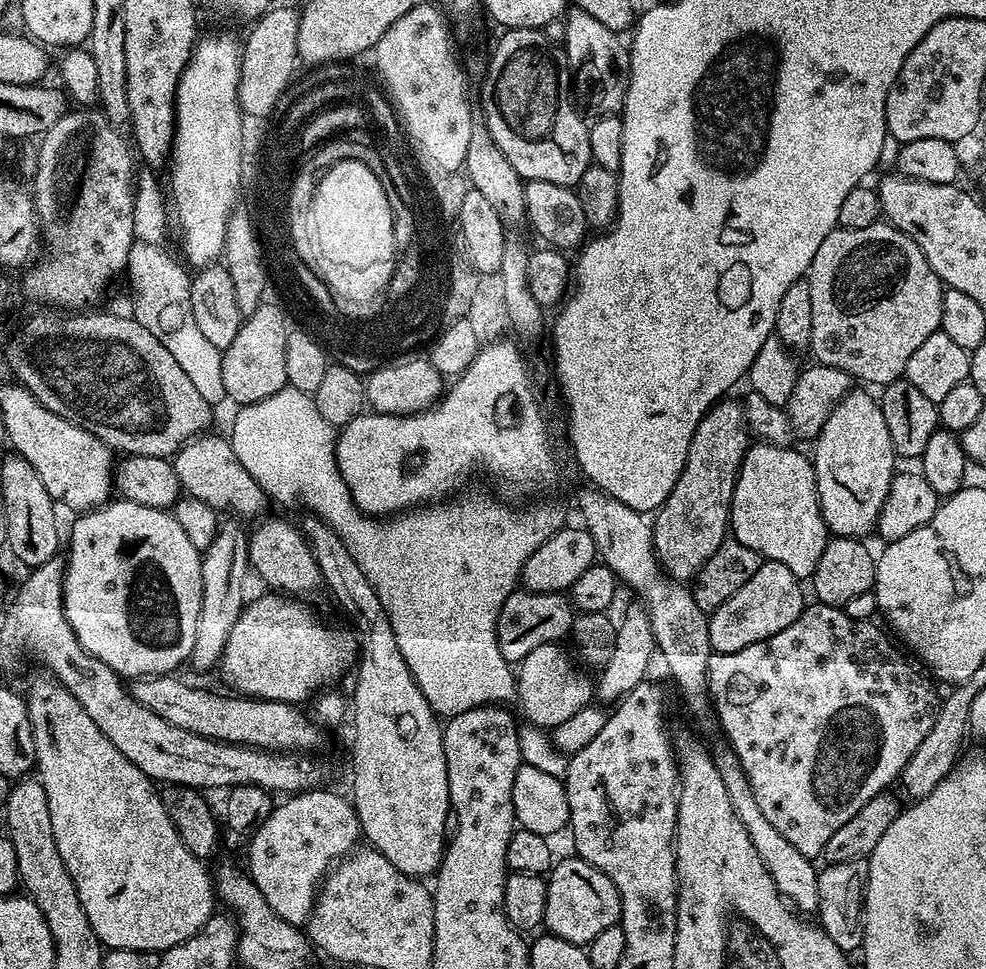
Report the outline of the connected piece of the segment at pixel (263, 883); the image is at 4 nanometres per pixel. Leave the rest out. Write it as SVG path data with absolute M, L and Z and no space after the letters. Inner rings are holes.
M321 786L310 792L298 792L275 805L248 844L246 871L262 890L270 910L286 922L307 925L316 893L330 869L361 843L360 819L347 799Z

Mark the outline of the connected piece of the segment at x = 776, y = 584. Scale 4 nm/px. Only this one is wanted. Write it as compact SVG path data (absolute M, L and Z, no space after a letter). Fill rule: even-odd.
M764 560L760 568L722 606L708 616L708 633L713 652L737 652L746 646L754 646L754 642L762 642L790 626L806 607L804 592L800 589L801 581L782 562Z

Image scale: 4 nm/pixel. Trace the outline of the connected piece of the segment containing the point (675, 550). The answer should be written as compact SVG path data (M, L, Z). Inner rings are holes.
M732 398L717 400L698 422L694 438L690 438L690 450L686 454L682 474L678 482L674 482L674 490L670 490L666 502L651 521L654 550L660 559L660 566L677 582L688 582L695 578L698 570L702 570L702 566L710 558L710 554L714 554L714 550L718 550L718 546L724 544L730 528L732 495L736 476L740 472L740 463L744 461L744 454L750 447L750 433L744 417L743 403L739 399L728 399Z

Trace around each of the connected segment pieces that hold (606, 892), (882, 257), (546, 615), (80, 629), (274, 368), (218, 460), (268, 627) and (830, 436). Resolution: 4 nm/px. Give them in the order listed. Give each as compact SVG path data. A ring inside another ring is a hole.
M569 854L565 860L557 859L553 863L546 876L548 885L546 886L546 914L544 915L543 927L549 933L558 938L562 938L571 944L586 946L602 930L620 922L620 895L602 874L590 862L580 859L575 854Z
M881 222L874 226L862 226L862 230L850 230L838 226L830 234L826 234L822 246L818 246L818 254L814 254L814 262L810 262L806 279L810 282L810 311L814 314L810 352L816 355L813 357L819 363L834 366L857 381L865 380L866 383L877 384L877 386L893 384L903 377L906 362L910 362L914 350L918 350L918 346L922 346L922 342L926 342L926 338L930 338L930 334L940 331L942 298L946 285L943 280L938 278L938 274L930 266L930 262L926 262L922 250L918 250L914 238L910 238L902 230L895 228L893 224Z
M517 590L511 592L502 602L502 610L496 623L498 650L502 650L502 658L509 662L519 662L526 654L536 652L538 646L555 644L563 641L572 631L574 605L567 595L558 592L530 592Z
M113 499L107 504L93 508L75 517L72 533L66 536L66 563L64 566L64 613L78 638L78 642L98 662L106 662L110 670L114 670L121 678L135 678L137 676L162 676L175 673L180 663L187 661L194 650L194 638L198 638L198 610L202 606L202 570L200 569L201 552L199 552L186 538L182 526L172 517L171 511L150 506L138 506L138 502Z
M261 302L258 310L254 310L254 314L243 317L238 334L222 352L221 370L225 394L229 401L233 400L236 403L236 406L262 402L262 398L278 394L278 390L286 387L288 382L286 338L290 331L289 317L280 304L268 303Z
M212 435L193 436L176 451L174 467L181 489L187 495L206 502L206 506L215 508L221 513L231 514L236 518L256 515L259 517L261 515L259 512L264 507L269 507L268 495L258 482L254 482L254 478L250 478L246 466L242 466L242 462L234 454L231 443L225 437L223 440L220 436Z
M267 594L268 596L260 596L256 601L245 603L244 609L240 611L240 617L234 622L234 630L230 630L230 638L226 638L226 646L224 652L220 656L218 672L224 675L224 680L229 684L233 693L239 694L245 698L255 698L257 700L277 700L283 704L303 705L303 700L311 701L321 690L327 689L340 675L344 672L344 667L348 664L348 648L344 645L344 640L332 628L327 628L310 609L307 603L301 602L299 599L293 598L288 594Z
M849 390L844 397L834 406L834 410L830 414L830 418L826 418L826 426L822 426L819 436L815 437L816 456L814 455L814 467L816 469L816 493L820 499L820 508L822 510L822 518L826 522L829 533L832 536L855 536L857 538L867 537L867 532L871 533L875 529L878 522L878 514L882 510L882 506L886 502L886 494L892 485L893 476L897 475L898 457L894 446L890 442L890 430L886 430L886 418L882 418L882 410L880 409L880 401L874 395L868 392L856 392L857 390Z

